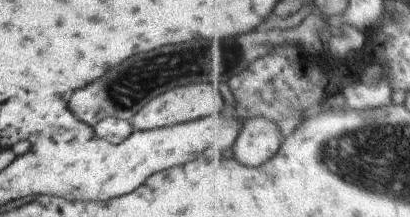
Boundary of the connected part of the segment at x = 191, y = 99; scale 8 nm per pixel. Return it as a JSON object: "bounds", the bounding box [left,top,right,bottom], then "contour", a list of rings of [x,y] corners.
{"bounds":[130,83,224,130],"contour":[[[204,83],[172,87],[152,97],[130,120],[132,130],[152,130],[224,114],[222,102],[208,102],[202,86]]]}

